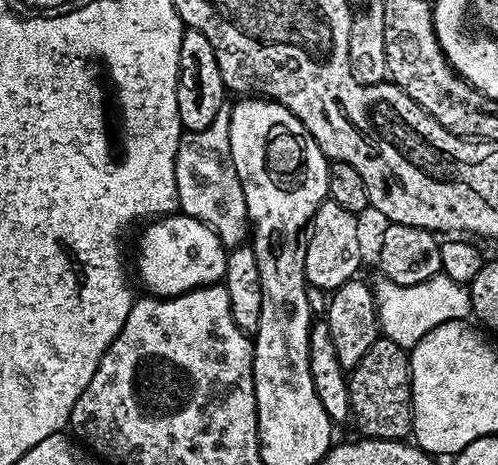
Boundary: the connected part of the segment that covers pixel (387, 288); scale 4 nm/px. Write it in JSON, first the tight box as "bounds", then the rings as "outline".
{"bounds":[375,275,473,351],"outline":[[[444,275],[432,277],[418,285],[396,285],[384,279],[378,282],[378,285],[375,285],[375,296],[380,332],[399,343],[399,347],[406,351],[412,350],[417,341],[427,335],[427,331],[448,321],[466,320],[473,308],[468,288]]]}

